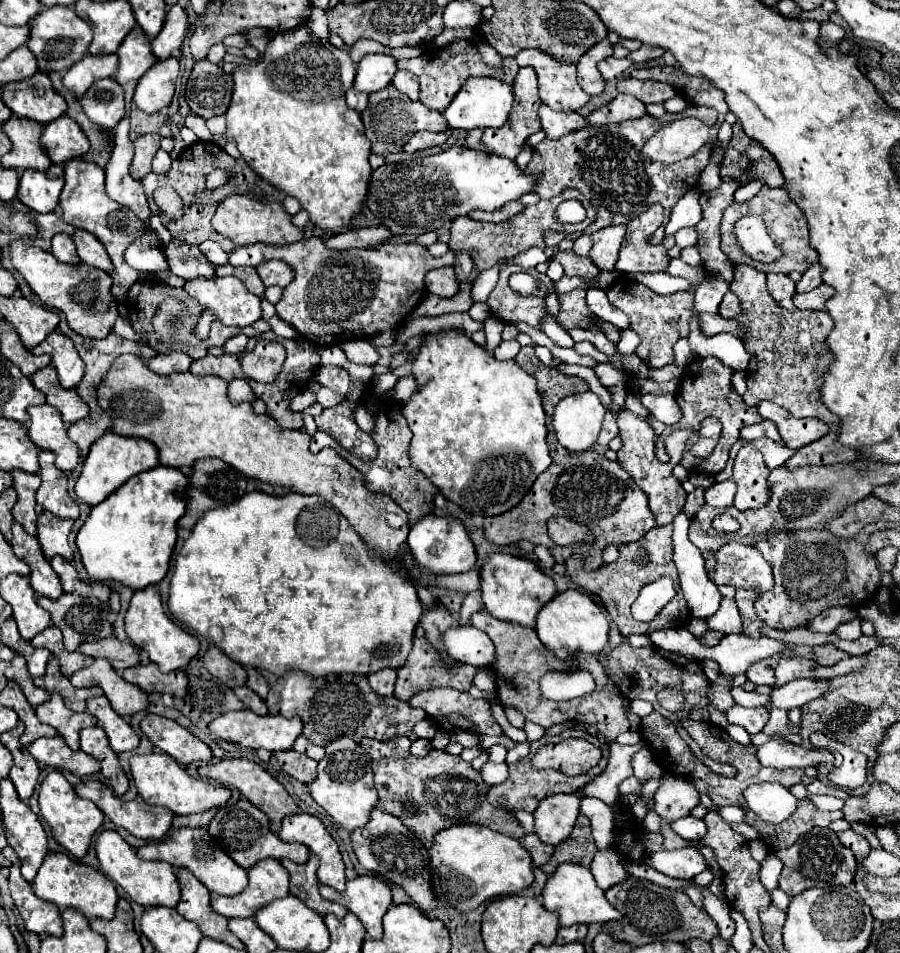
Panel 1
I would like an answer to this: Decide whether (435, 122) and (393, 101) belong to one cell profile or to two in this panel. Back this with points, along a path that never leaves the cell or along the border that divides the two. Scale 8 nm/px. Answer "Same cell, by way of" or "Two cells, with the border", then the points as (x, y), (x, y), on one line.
Same cell, by way of (414, 113)

